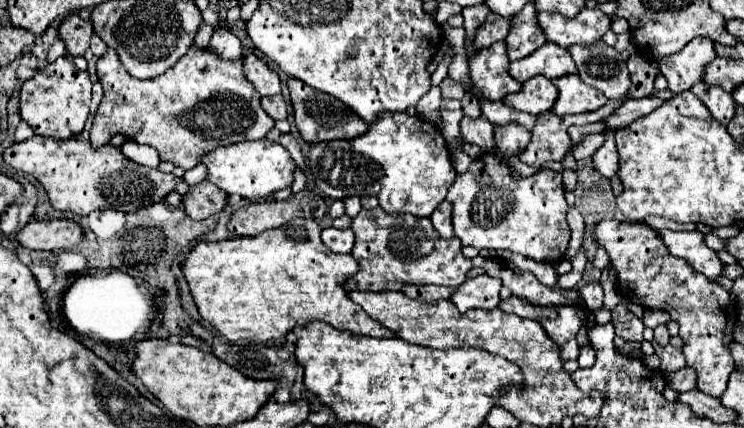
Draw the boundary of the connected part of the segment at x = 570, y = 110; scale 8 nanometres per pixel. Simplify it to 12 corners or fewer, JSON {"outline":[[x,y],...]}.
{"outline":[[578,74],[552,80],[554,114],[582,114],[606,104],[600,90]]}

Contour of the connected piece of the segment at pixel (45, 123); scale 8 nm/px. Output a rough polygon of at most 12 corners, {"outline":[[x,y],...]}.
{"outline":[[66,56],[20,88],[20,118],[38,134],[84,130],[90,76]]}

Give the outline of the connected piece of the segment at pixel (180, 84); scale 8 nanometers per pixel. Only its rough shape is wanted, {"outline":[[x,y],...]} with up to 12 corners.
{"outline":[[194,44],[154,80],[116,50],[92,148],[126,140],[190,170],[274,120],[242,72]]}

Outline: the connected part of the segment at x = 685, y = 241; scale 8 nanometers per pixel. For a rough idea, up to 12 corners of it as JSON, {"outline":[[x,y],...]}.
{"outline":[[658,232],[672,256],[686,260],[708,280],[724,264],[704,244],[704,234]]}

